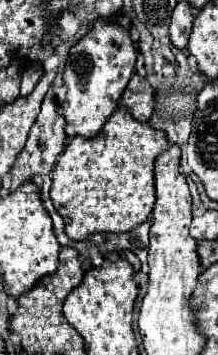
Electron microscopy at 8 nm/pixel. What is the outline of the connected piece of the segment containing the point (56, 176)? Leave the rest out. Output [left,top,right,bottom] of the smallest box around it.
[51,107,167,241]

